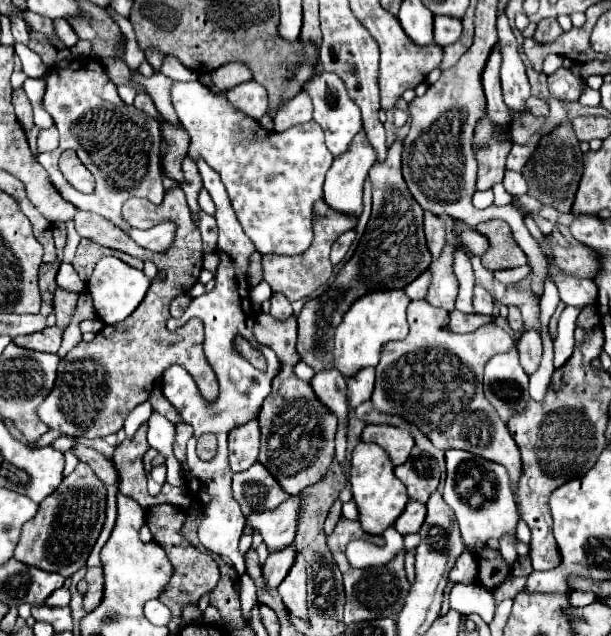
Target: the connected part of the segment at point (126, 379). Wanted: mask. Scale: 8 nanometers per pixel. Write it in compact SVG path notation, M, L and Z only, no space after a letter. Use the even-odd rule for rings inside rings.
M171 188L165 194L165 212L167 220L173 220L177 228L175 244L169 248L167 254L155 254L139 244L135 244L121 228L113 226L109 220L105 220L99 214L93 212L77 212L75 214L75 230L81 238L93 240L95 244L103 244L107 248L119 248L135 258L141 260L151 260L157 264L159 270L167 272L165 280L155 278L145 300L141 306L121 324L105 326L91 342L81 342L77 344L65 358L61 358L59 368L57 368L57 380L51 390L51 394L41 402L37 408L39 418L49 429L59 430L67 436L76 437L80 432L74 423L67 419L67 414L89 414L97 410L87 410L87 408L101 408L105 412L104 436L117 433L124 425L127 414L131 412L131 400L135 406L145 402L149 398L153 382L167 370L171 364L181 364L183 368L189 370L201 392L201 396L211 402L217 398L219 384L215 378L213 368L207 364L205 354L203 354L203 326L201 324L185 324L177 328L175 332L169 332L165 328L165 322L169 318L169 302L177 294L187 294L191 286L197 282L199 272L203 268L203 248L201 248L201 234L193 226L189 206L185 202L185 194L181 188ZM103 404L121 404L115 410L115 406L103 406ZM117 418L117 422L115 422ZM112 426L112 429L109 429Z

